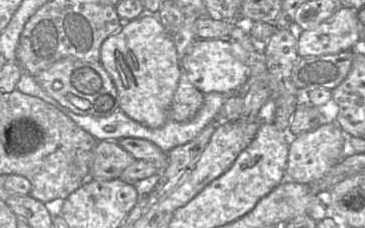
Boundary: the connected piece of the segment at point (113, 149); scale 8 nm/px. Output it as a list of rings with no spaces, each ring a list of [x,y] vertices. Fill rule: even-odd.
[[[98,141],[94,150],[91,178],[112,180],[119,178],[121,173],[136,159],[116,141]]]

